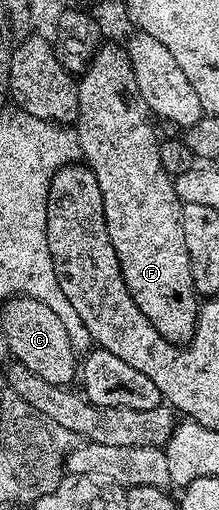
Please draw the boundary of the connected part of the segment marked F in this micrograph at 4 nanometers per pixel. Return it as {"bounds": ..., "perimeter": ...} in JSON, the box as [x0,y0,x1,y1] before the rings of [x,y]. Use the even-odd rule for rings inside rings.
{"bounds":[73,41,200,345],"perimeter":[[[110,41],[104,42],[100,46],[99,51],[92,57],[87,70],[82,72],[79,84],[79,113],[75,116],[73,130],[77,141],[79,142],[79,153],[82,162],[97,177],[97,185],[101,189],[101,201],[103,202],[103,212],[105,213],[105,221],[107,222],[107,232],[109,233],[109,241],[113,245],[113,249],[117,253],[117,261],[121,265],[121,273],[125,277],[125,285],[129,289],[129,293],[133,297],[133,301],[137,301],[137,309],[141,309],[141,313],[145,313],[145,317],[149,317],[149,321],[153,325],[153,329],[157,329],[157,333],[161,333],[163,337],[170,343],[178,343],[186,345],[191,342],[195,335],[195,322],[199,316],[200,300],[195,293],[195,282],[193,281],[193,269],[189,261],[189,249],[185,245],[185,228],[181,225],[181,213],[183,212],[183,204],[179,202],[177,193],[175,192],[175,181],[171,174],[165,169],[165,165],[161,165],[161,153],[159,152],[160,136],[155,136],[155,127],[153,116],[147,110],[145,101],[139,95],[137,89],[137,81],[133,77],[133,69],[131,62],[127,56],[126,46]]]}

